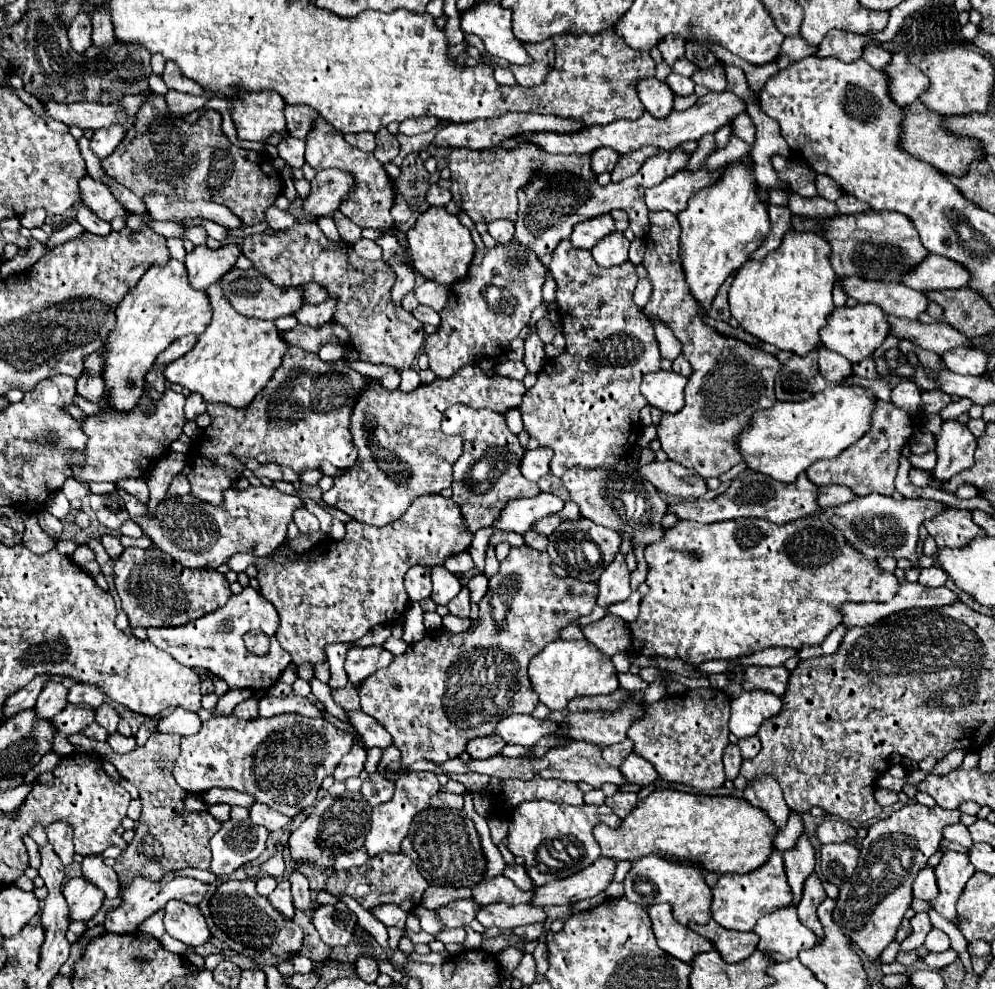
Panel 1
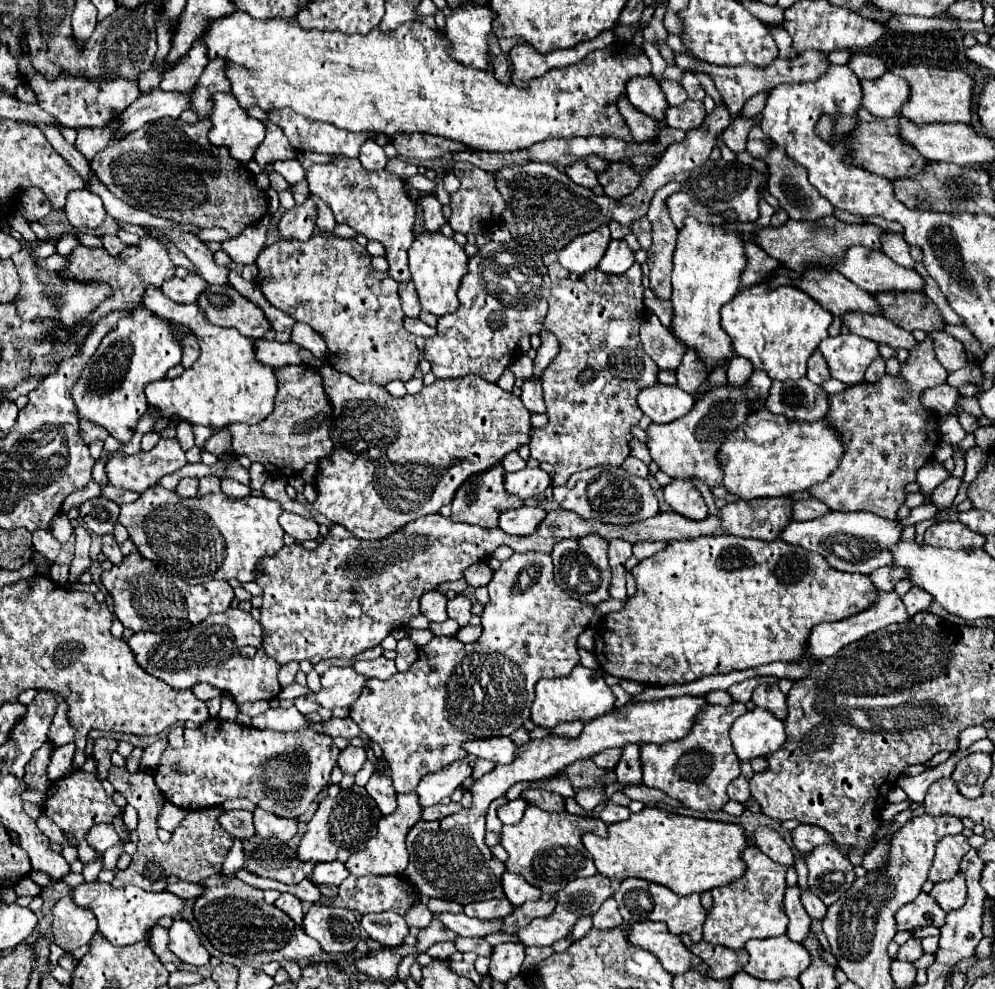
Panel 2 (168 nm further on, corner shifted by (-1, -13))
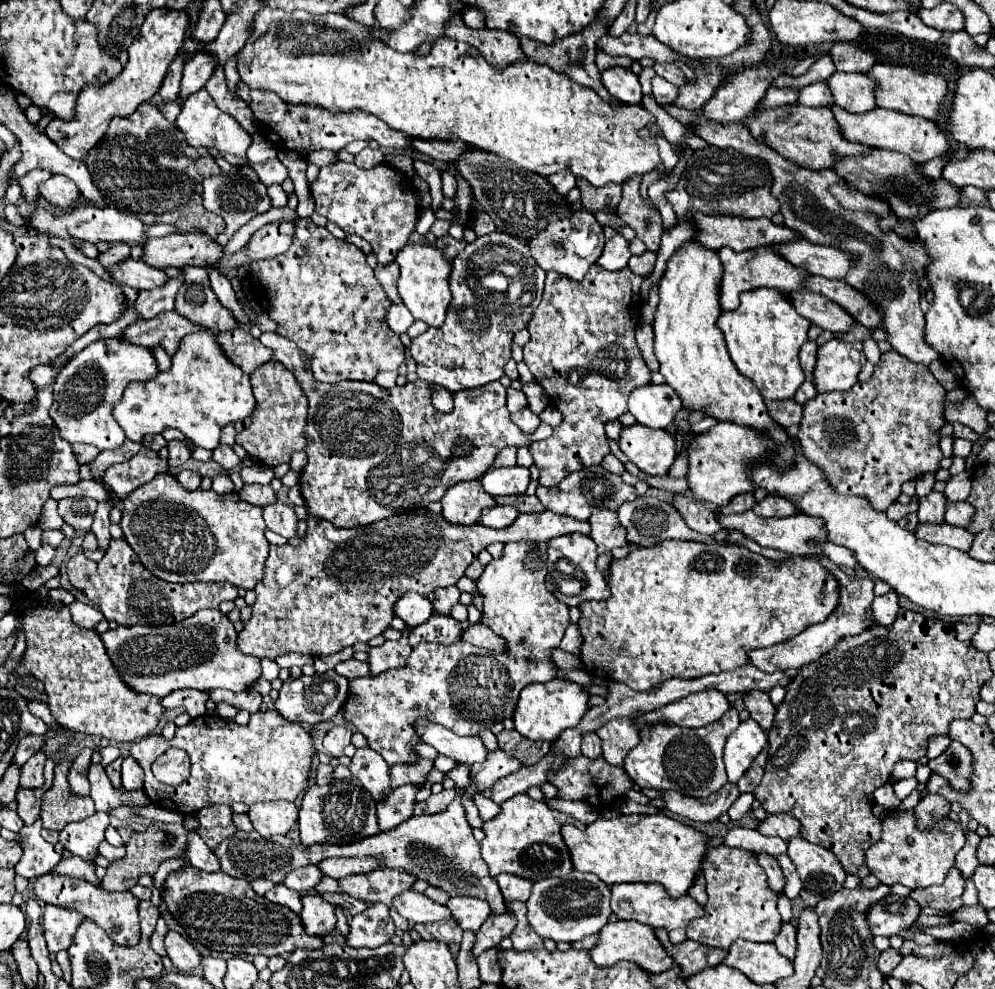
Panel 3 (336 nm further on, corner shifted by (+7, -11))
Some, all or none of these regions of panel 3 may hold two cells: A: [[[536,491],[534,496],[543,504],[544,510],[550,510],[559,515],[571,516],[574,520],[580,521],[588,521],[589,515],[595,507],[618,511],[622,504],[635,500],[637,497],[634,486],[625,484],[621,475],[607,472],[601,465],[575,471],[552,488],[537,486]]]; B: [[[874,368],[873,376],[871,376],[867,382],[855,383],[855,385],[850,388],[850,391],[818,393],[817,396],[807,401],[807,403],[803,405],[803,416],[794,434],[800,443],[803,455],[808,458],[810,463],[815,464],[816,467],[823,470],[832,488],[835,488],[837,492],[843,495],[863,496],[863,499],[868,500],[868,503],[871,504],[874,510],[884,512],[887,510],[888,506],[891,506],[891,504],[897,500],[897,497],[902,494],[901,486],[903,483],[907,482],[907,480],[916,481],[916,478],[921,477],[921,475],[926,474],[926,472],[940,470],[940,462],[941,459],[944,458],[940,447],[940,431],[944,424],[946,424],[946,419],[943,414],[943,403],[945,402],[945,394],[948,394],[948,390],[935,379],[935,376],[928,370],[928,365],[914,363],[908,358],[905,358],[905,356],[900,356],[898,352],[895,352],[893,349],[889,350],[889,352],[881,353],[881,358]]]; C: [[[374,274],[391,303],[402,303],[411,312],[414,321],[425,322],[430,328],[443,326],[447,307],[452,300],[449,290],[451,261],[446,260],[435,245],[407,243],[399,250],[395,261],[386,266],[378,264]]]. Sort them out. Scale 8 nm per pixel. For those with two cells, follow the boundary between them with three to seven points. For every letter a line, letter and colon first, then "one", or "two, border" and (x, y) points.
A: one
B: one
C: two, border (395, 260), (399, 268), (397, 291), (402, 302)

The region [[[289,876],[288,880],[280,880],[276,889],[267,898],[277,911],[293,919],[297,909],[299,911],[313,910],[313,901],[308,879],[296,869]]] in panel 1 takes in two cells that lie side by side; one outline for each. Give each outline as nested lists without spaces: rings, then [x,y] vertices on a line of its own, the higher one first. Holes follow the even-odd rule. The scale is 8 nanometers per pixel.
[[[294,869],[292,873],[290,873],[288,880],[291,883],[291,892],[293,897],[293,905],[294,908],[299,909],[299,911],[311,911],[313,910],[313,901],[311,900],[311,889],[309,888],[309,881]]]
[[[280,880],[276,889],[267,898],[277,911],[285,915],[285,917],[293,919],[297,910],[293,905],[290,880]]]

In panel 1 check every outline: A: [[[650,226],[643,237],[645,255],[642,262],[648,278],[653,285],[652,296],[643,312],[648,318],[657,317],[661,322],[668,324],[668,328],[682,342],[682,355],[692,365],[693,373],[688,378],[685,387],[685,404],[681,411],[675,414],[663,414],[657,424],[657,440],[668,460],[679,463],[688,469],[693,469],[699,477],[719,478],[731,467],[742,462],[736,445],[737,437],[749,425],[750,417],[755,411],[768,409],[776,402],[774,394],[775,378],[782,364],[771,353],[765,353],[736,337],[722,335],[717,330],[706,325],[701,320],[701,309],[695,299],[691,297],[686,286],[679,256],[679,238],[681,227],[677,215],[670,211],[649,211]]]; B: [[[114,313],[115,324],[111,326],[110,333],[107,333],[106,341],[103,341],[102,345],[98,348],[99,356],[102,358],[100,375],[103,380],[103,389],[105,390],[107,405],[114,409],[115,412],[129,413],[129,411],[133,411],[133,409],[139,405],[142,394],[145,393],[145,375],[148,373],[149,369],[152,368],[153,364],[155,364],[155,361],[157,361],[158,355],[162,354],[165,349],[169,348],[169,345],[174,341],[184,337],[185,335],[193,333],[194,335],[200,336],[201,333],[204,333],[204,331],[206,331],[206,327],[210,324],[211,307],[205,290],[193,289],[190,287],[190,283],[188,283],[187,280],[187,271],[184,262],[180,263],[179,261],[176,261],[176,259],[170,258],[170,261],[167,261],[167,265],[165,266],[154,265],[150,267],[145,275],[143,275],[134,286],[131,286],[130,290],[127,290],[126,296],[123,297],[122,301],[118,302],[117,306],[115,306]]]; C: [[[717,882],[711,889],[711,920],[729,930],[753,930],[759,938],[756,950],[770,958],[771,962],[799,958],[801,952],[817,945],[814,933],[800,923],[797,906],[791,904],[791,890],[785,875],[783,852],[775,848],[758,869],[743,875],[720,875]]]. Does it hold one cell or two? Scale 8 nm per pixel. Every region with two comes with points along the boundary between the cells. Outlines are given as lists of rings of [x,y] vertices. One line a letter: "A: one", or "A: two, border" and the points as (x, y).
A: one
B: one
C: two, border (791, 904), (765, 914), (755, 924), (753, 929)

